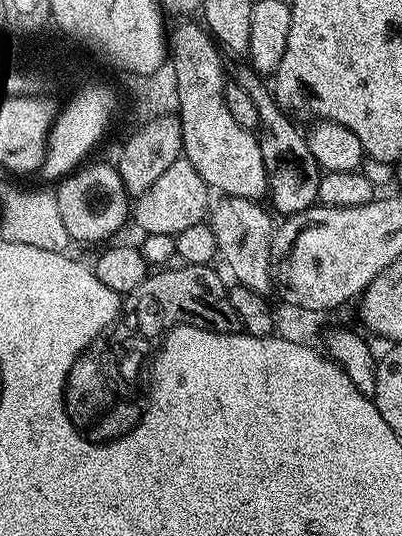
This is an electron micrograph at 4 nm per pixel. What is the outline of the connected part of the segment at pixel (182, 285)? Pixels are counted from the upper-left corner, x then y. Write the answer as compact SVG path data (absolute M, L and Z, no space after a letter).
M189 265L172 272L159 269L148 274L144 282L122 300L121 314L126 317L127 323L131 323L131 327L135 327L135 331L147 331L147 335L155 335L159 327L171 331L181 323L229 335L238 332L240 326L227 296L228 290L228 284L223 284L222 277L211 267Z

